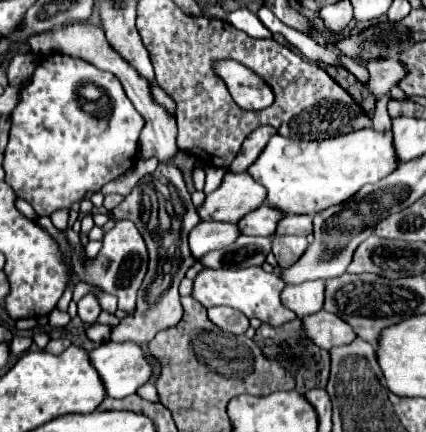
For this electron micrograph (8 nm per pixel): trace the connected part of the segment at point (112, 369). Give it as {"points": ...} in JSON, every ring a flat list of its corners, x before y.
{"points":[[104,342,90,352,90,360,112,398,136,394,154,376,150,356,136,342]]}

